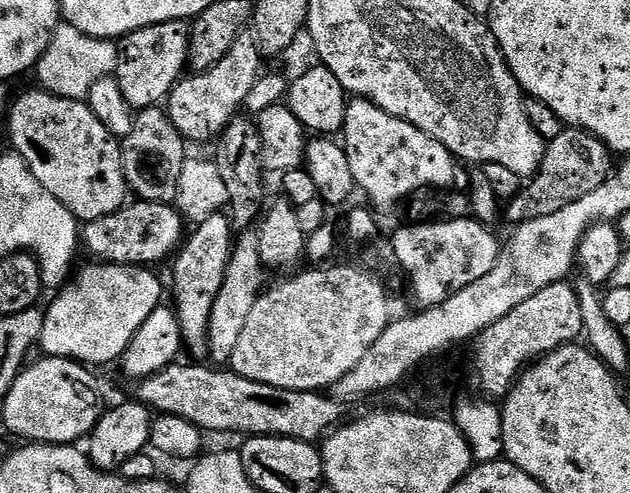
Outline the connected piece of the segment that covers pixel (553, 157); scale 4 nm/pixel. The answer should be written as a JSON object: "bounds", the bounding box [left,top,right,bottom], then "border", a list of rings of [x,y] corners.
{"bounds":[506,127,613,226],"border":[[[564,127],[563,132],[548,143],[539,171],[520,187],[517,195],[506,205],[512,225],[518,226],[526,220],[557,214],[557,210],[565,210],[565,206],[585,198],[585,194],[597,190],[597,186],[607,181],[613,171],[611,159],[613,153],[604,140],[592,132],[584,132],[582,128]]]}

